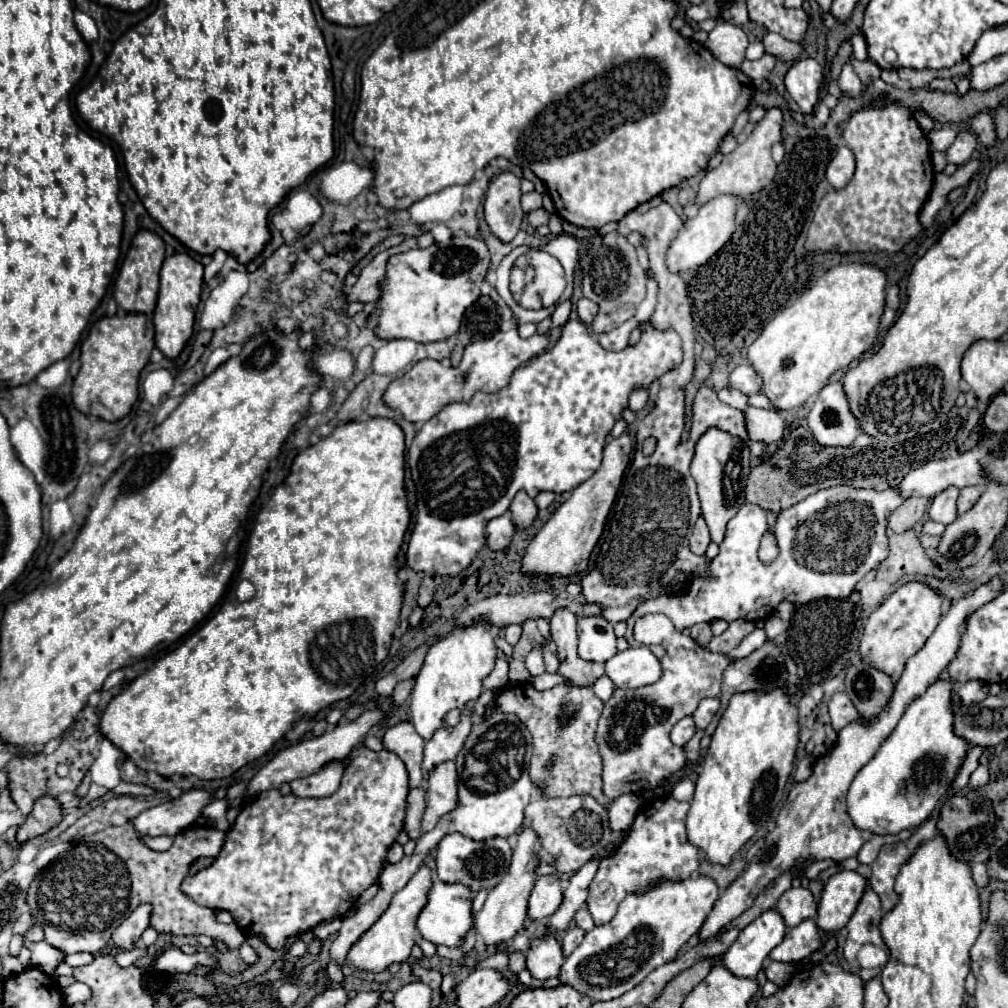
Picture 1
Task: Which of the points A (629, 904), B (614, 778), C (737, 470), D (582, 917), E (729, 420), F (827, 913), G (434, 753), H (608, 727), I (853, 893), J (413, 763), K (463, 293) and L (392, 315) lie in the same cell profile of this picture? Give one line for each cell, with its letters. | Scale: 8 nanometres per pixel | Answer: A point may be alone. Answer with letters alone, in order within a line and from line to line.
A
B H
C
D
E
F I
G
J
K L

